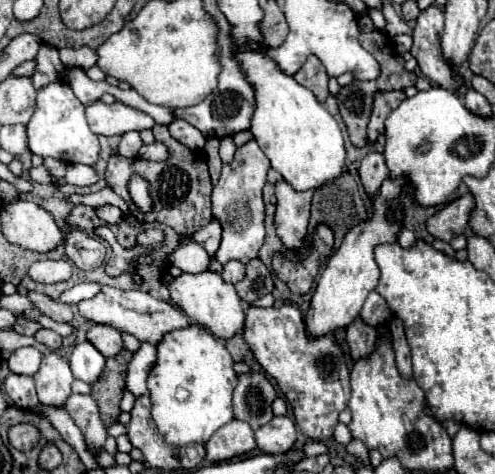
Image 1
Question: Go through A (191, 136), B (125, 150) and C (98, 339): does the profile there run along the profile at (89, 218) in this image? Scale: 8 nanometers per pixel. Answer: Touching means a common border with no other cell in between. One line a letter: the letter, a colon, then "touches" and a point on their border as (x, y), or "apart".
A: apart
B: apart
C: apart

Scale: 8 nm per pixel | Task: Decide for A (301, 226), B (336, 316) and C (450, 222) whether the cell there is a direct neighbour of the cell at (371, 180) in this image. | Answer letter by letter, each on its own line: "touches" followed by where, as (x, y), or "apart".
A: apart
B: touches (379, 187)
C: apart

